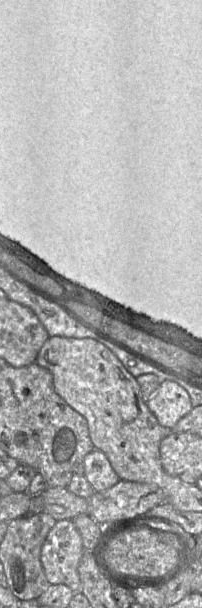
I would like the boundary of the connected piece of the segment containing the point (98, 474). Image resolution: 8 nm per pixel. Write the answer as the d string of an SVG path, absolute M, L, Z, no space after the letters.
M99 449L85 456L83 475L95 492L107 490L120 480L107 456Z

